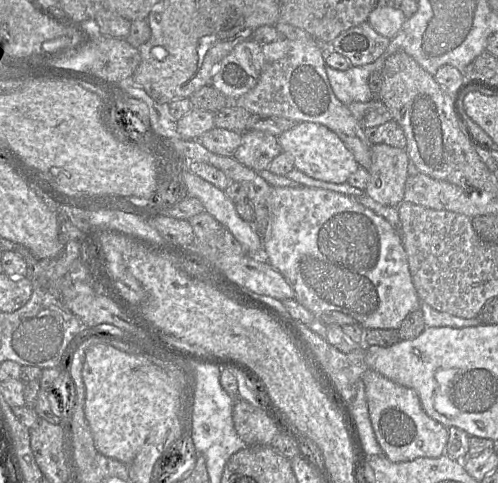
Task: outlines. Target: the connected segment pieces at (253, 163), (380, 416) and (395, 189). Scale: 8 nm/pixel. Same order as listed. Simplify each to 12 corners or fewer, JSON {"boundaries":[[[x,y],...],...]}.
{"boundaries":[[[242,133],[233,157],[260,172],[282,149],[276,136]],[[371,369],[362,381],[387,459],[445,453],[448,428],[414,389]],[[374,144],[365,193],[382,205],[404,202],[405,149]]]}

